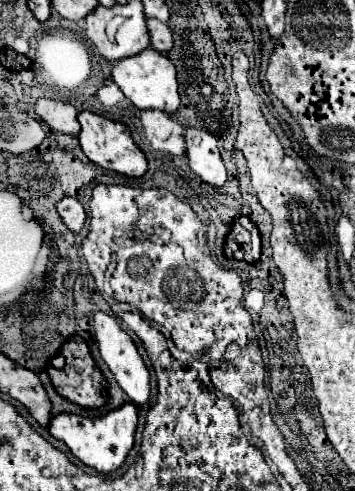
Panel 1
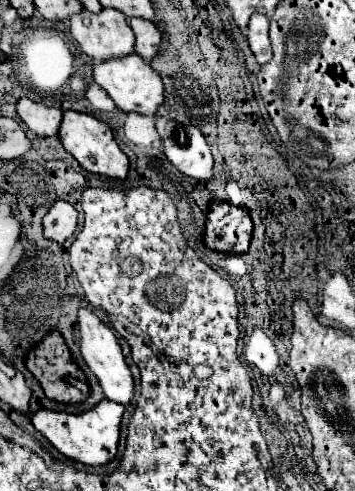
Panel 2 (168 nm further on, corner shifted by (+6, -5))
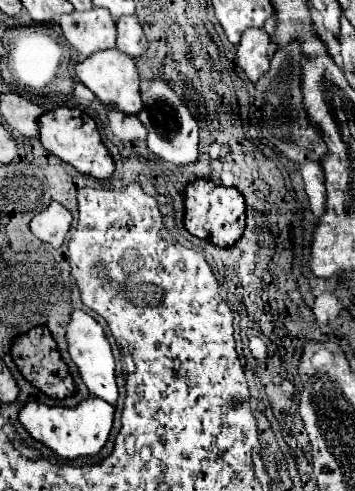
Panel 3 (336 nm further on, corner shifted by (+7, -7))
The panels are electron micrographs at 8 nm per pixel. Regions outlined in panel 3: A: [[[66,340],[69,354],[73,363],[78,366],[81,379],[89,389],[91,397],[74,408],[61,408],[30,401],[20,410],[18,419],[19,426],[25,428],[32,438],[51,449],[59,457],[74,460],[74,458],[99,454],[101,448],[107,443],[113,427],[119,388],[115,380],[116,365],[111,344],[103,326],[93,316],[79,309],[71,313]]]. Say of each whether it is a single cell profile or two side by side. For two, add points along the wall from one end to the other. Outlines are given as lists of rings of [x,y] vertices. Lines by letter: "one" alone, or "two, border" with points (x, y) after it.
A: two, border (91, 396), (100, 397), (114, 405)

